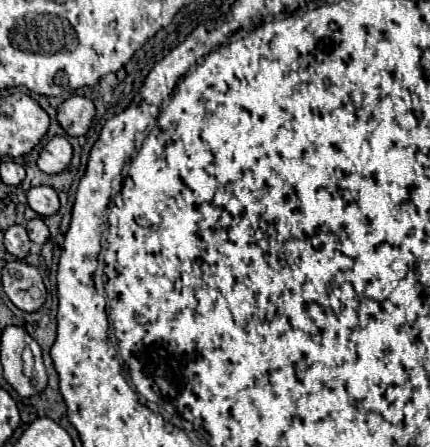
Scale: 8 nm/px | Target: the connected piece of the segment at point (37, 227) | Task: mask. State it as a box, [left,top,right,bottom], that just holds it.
[26,217,48,245]

